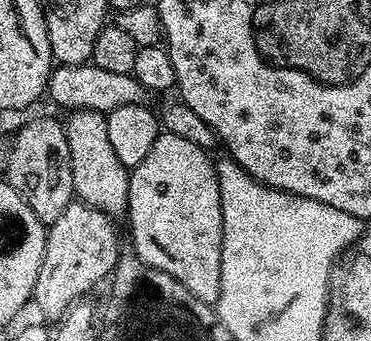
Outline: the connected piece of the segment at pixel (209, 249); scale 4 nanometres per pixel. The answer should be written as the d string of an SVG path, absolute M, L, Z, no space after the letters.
M163 131L152 142L152 150L148 150L148 158L140 162L136 167L129 169L130 181L128 182L128 221L130 220L130 240L134 243L132 252L139 257L155 273L163 272L166 276L171 276L178 284L183 284L187 288L189 295L193 299L201 300L204 303L217 305L220 294L220 250L222 249L222 211L220 210L220 186L218 185L218 170L215 161L210 161L211 153L205 148L196 146L194 142L188 142L179 135Z

